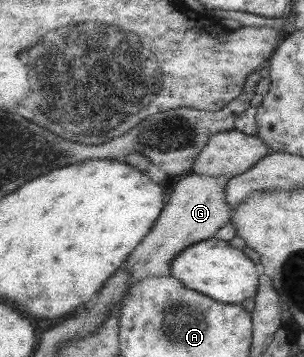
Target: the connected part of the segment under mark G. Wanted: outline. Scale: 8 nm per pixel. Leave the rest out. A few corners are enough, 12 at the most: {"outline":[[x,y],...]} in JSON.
{"outline":[[190,173],[125,262],[129,289],[172,275],[231,221],[232,176]]}

